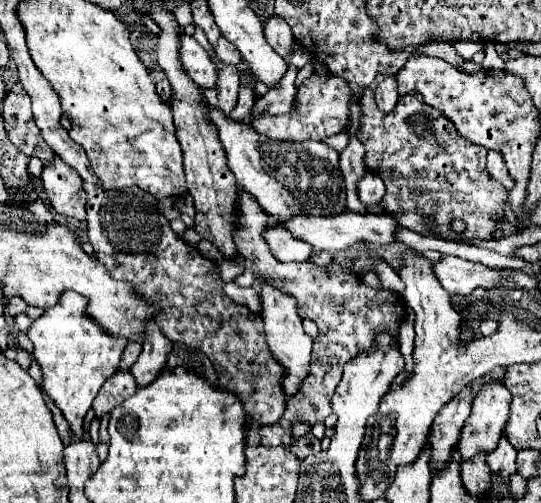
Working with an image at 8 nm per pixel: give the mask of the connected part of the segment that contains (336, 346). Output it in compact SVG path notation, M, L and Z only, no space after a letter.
M240 192L240 198L238 198L238 208L240 208L240 216L238 216L238 236L236 236L236 242L238 242L238 252L242 252L242 256L248 260L248 264L256 266L258 274L266 280L270 280L276 288L282 288L282 292L290 292L292 296L296 296L298 300L298 312L302 312L304 318L310 318L316 322L320 334L314 338L314 348L312 348L312 364L310 364L310 372L306 376L306 380L300 384L302 388L290 396L288 404L286 404L286 412L282 414L282 420L278 420L272 428L270 426L260 426L258 428L258 434L260 434L260 442L264 446L272 446L272 444L278 444L278 440L282 444L286 444L286 448L290 448L290 452L294 452L300 460L304 460L306 456L314 454L314 452L320 452L320 440L314 438L310 432L302 438L296 438L294 432L292 432L292 426L294 422L308 422L310 426L322 422L328 412L330 412L330 398L342 378L342 368L346 362L350 362L350 358L358 356L360 352L366 352L370 348L374 348L374 340L380 332L388 332L392 338L398 336L398 330L404 322L404 316L406 316L406 306L404 306L404 300L398 296L398 294L392 294L390 290L374 290L370 286L366 286L362 282L362 278L358 278L356 274L352 272L344 272L338 264L332 266L332 270L322 270L318 268L316 264L312 262L306 262L306 264L282 264L278 262L270 248L268 248L268 242L264 238L264 228L268 224L268 216L262 212L262 208L256 204L256 200L248 194L248 192Z

